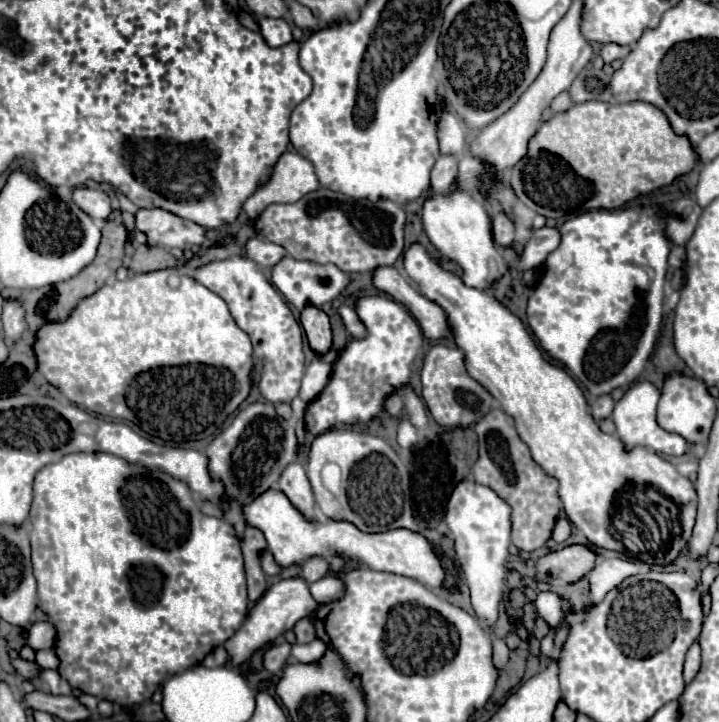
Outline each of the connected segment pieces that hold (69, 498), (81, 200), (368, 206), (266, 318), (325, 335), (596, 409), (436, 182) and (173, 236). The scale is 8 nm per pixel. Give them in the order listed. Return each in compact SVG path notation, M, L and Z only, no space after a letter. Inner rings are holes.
M70 453L64 455L58 463L50 463L36 473L34 501L30 509L30 547L34 577L38 581L40 609L48 615L56 629L54 651L60 659L58 673L64 677L66 669L66 681L74 689L96 695L98 699L116 701L118 705L140 705L142 701L150 699L150 695L154 695L154 691L168 679L168 675L198 665L200 659L204 659L212 649L224 645L236 633L248 613L244 561L240 539L234 527L226 519L204 515L194 503L192 491L184 481L156 467L128 463L126 459L112 453Z
M78 187L78 189L74 189L74 201L84 213L88 213L94 219L106 219L112 211L110 199L102 189Z
M316 189L296 203L268 205L256 219L258 237L282 245L302 261L334 263L346 273L370 273L380 265L392 265L404 251L406 213L388 199L352 199L330 189Z
M230 257L224 261L212 261L192 273L196 281L218 293L236 319L238 327L244 329L254 345L254 355L264 359L264 371L260 381L262 397L270 403L290 403L298 391L304 375L304 353L302 353L302 329L292 317L284 297L266 279L260 265L246 257Z
M308 305L308 309L304 309L302 315L300 315L300 325L302 325L304 333L306 333L310 349L318 357L326 355L330 351L330 347L332 347L332 331L330 331L328 315L322 313L320 309Z
M600 395L594 403L592 403L592 417L596 421L604 419L604 417L610 417L612 415L612 409L614 409L614 399L610 395Z
M440 155L432 167L432 191L444 193L452 187L458 175L458 157L456 155Z
M138 209L136 229L150 241L162 243L168 249L190 249L204 243L204 229L192 221L186 221L166 209Z

